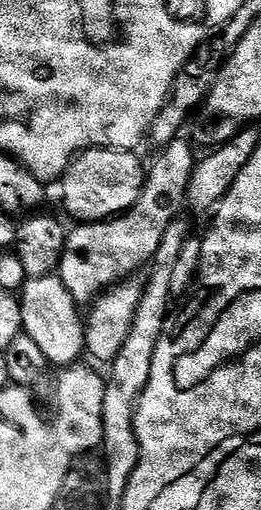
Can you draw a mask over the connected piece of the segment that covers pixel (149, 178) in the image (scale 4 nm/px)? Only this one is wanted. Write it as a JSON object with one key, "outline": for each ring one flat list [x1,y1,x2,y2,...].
{"outline":[[180,136,174,138,172,142,166,143,162,147,163,155,152,166,150,163,145,174,143,194,133,209,126,210,117,218,109,218,106,222,83,222,76,230,72,229,68,233,57,277,65,284,65,288,69,288,75,302,80,304,94,303,112,288,118,287,135,276,135,273,146,262,150,263,154,259,157,248,161,248,161,236,165,236,169,224,177,221,182,215,179,213,187,206,187,189,197,165,197,157,195,158,196,147,194,145,191,147,185,139,186,137]]}

